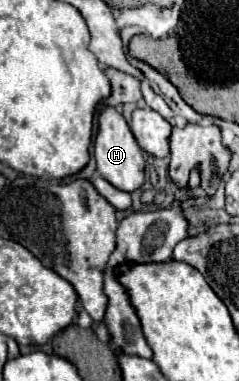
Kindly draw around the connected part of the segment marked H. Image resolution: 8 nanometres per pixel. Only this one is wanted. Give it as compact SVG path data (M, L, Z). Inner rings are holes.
M102 107L98 115L98 135L94 141L94 157L98 173L122 191L134 191L144 183L144 155L138 147L124 115L114 107Z

